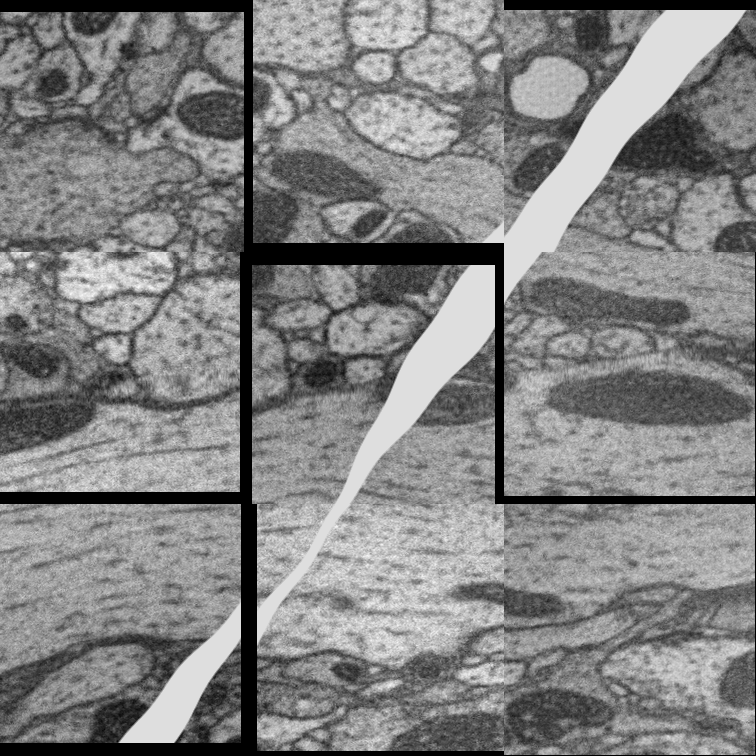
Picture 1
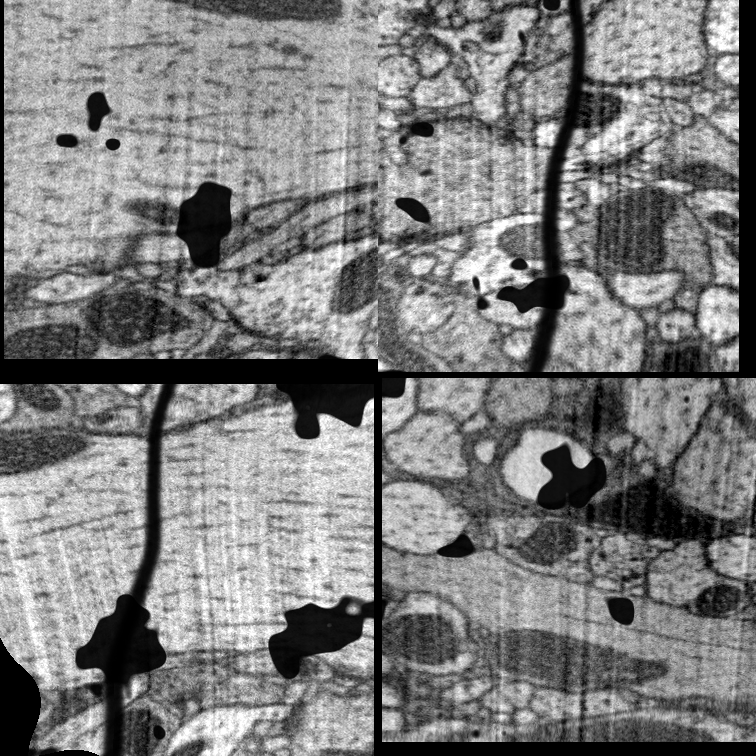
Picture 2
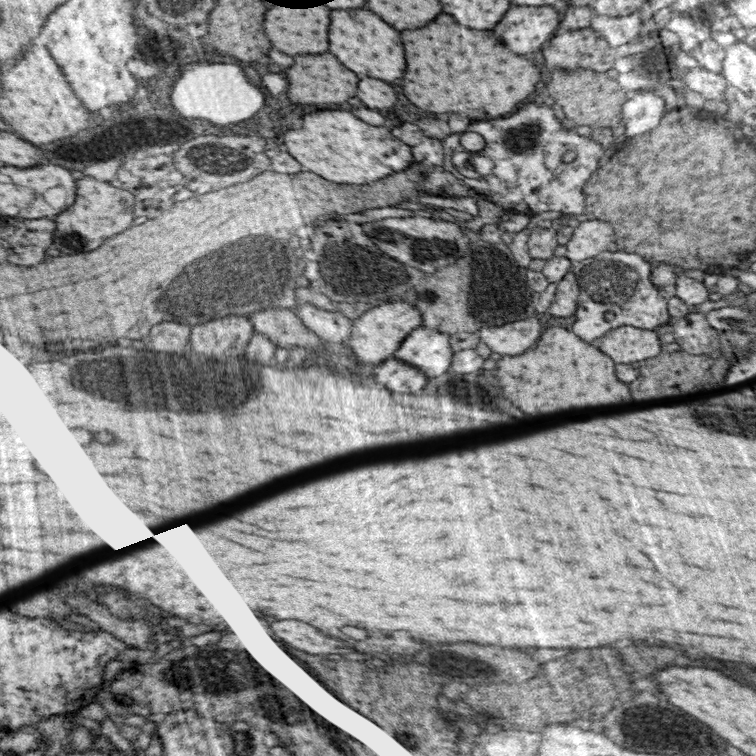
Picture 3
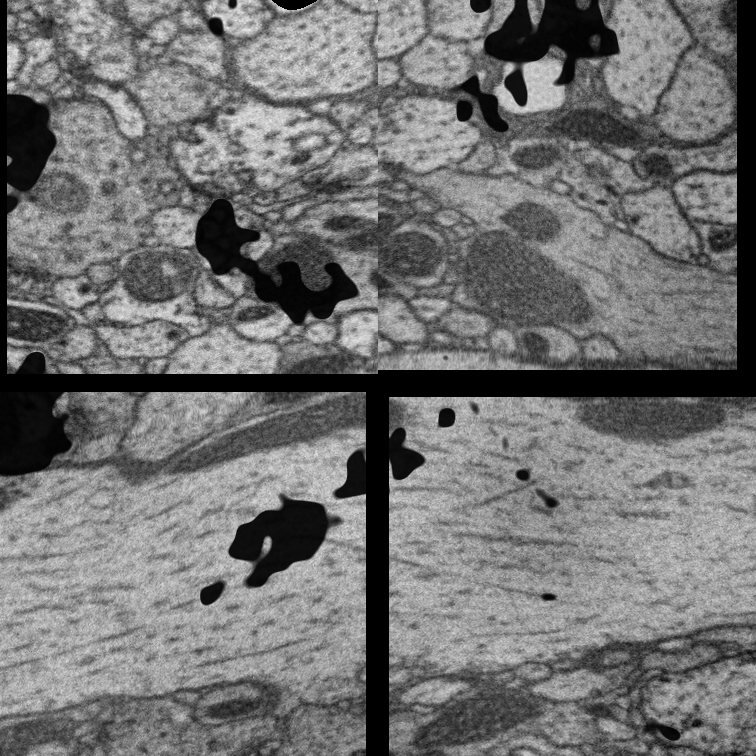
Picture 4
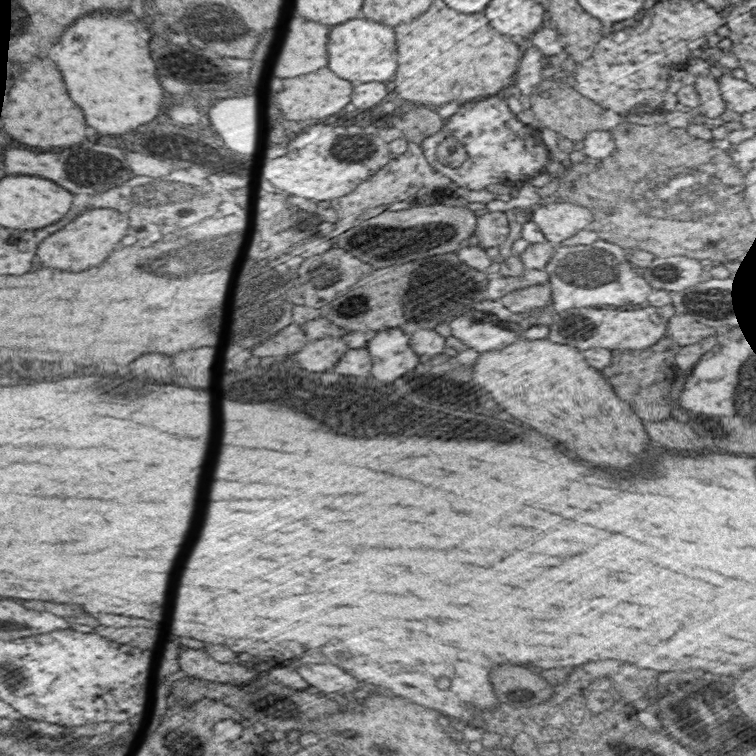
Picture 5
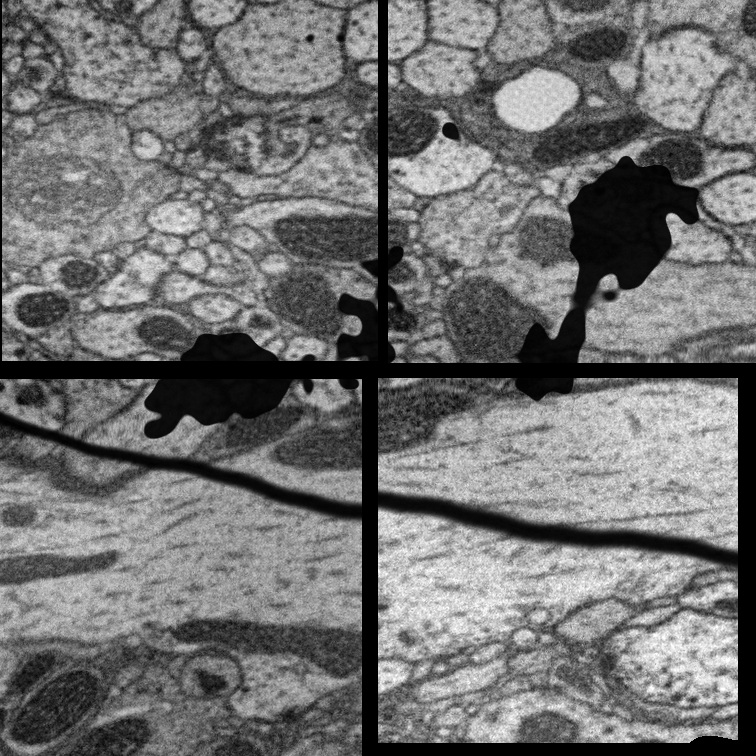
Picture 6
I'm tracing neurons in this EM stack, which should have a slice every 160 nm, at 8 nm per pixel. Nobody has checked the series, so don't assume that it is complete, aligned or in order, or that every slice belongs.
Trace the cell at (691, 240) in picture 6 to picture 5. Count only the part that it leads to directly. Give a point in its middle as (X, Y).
(88, 238)

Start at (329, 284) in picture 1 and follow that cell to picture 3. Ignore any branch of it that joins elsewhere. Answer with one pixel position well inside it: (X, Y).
(375, 336)

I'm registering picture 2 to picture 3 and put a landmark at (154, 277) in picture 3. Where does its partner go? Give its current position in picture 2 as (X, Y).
(625, 648)

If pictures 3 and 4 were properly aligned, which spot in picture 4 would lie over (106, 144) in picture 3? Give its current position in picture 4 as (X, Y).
(640, 137)

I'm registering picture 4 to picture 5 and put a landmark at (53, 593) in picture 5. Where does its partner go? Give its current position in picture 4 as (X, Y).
(743, 621)

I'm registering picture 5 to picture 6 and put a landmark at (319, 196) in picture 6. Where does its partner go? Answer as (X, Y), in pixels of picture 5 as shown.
(421, 201)

